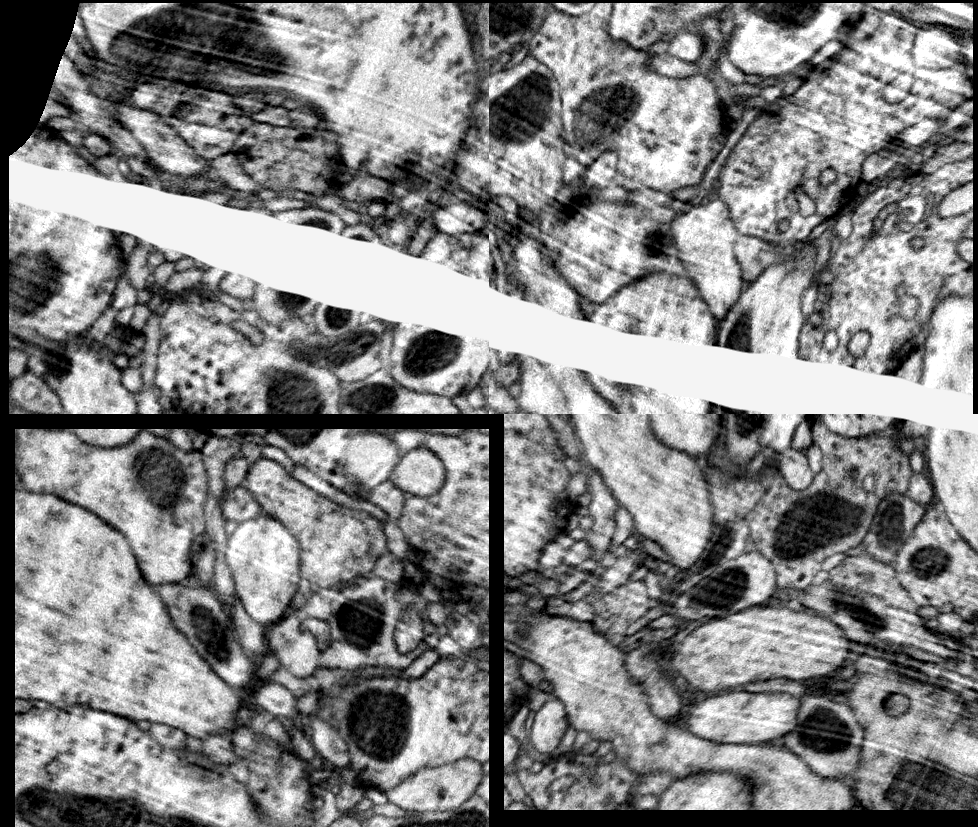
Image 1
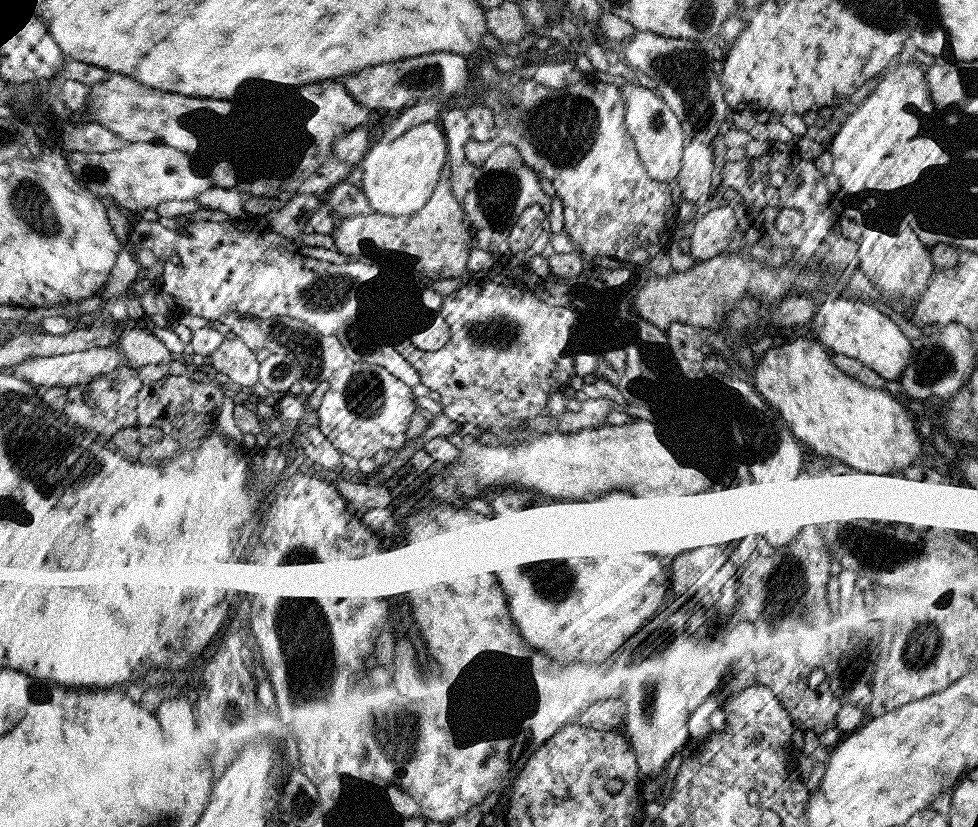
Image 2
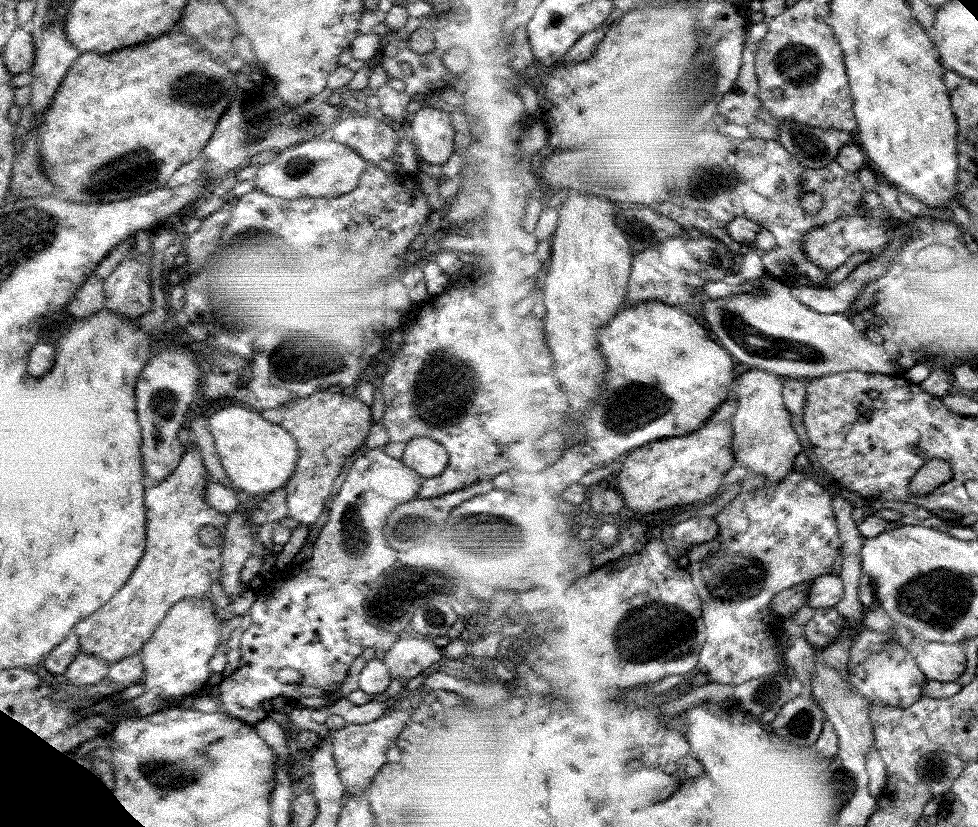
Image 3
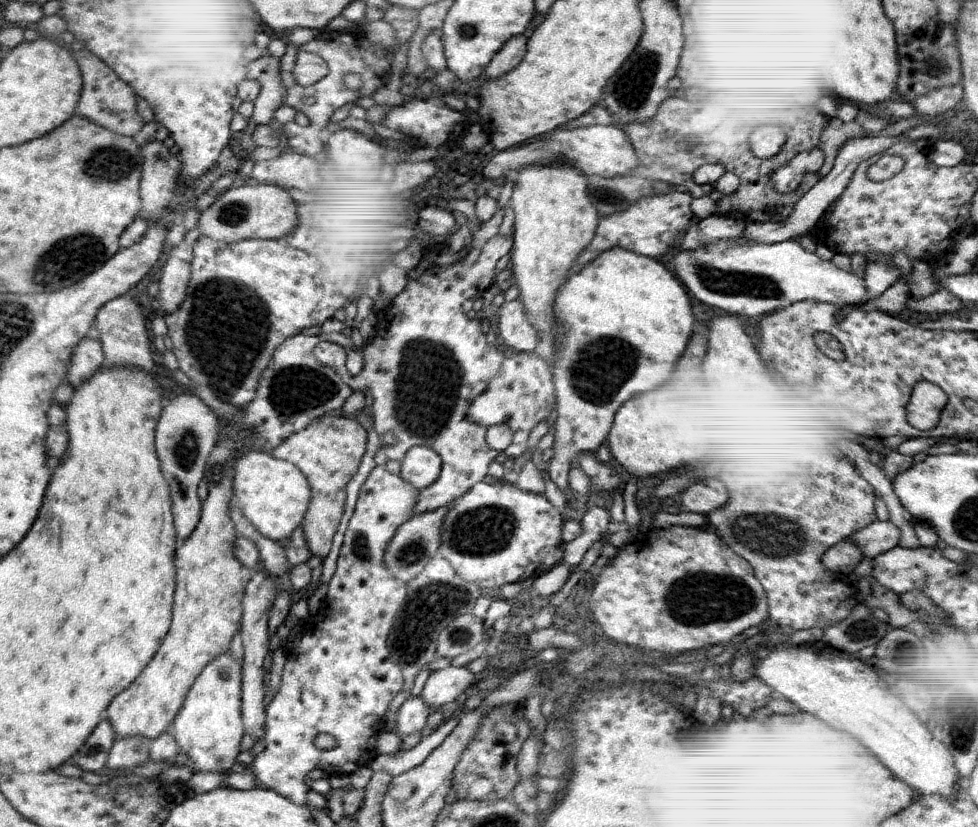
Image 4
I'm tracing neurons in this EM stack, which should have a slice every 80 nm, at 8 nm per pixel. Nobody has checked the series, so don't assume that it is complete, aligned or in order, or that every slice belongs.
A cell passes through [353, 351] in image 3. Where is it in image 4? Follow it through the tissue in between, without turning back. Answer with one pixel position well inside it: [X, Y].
[432, 380]

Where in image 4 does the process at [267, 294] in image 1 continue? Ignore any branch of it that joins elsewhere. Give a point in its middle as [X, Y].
[445, 686]

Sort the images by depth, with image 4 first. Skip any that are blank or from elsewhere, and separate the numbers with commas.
4, 3, 2, 1

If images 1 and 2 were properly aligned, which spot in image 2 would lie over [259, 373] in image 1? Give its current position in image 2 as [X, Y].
[275, 292]

